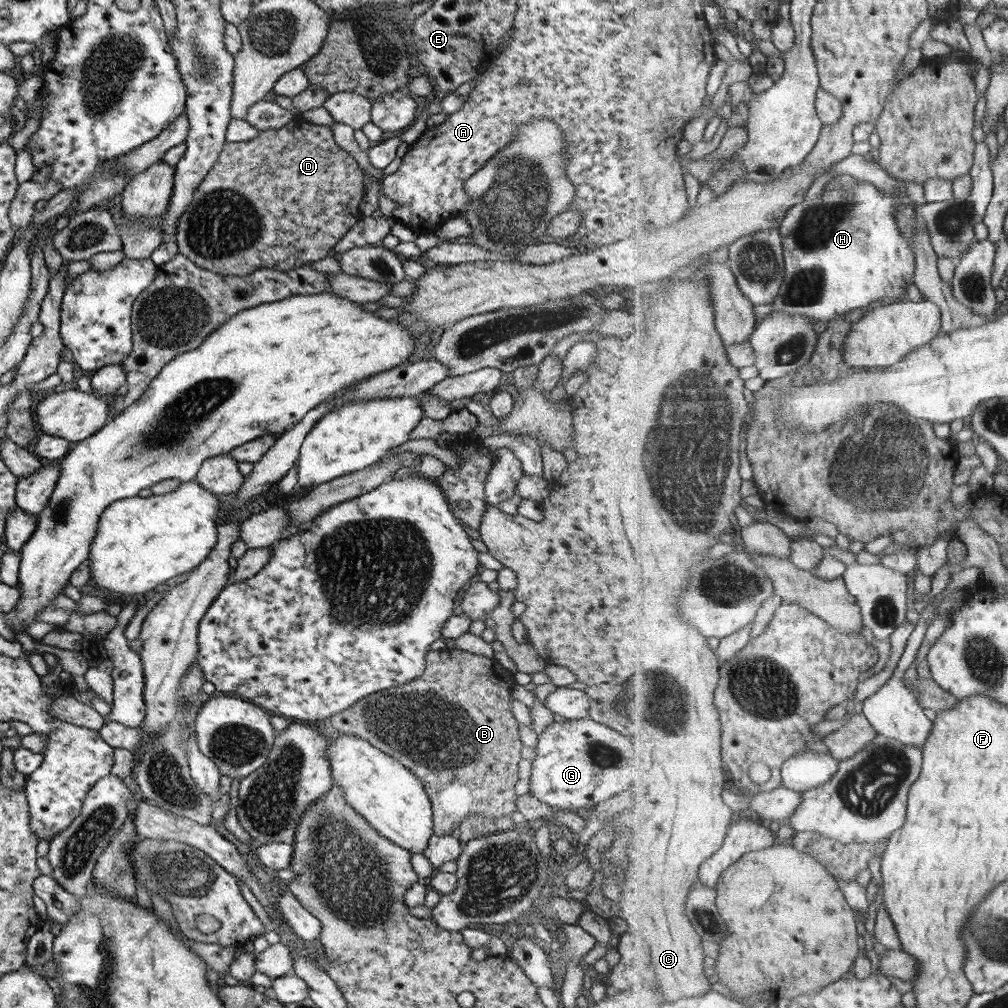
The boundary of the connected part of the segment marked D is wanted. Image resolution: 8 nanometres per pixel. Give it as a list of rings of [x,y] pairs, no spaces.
[[[300,117],[292,118],[285,126],[278,129],[265,129],[259,131],[252,139],[241,142],[223,143],[219,151],[217,160],[213,166],[205,173],[202,181],[193,191],[189,204],[179,215],[177,226],[175,226],[174,242],[178,247],[178,254],[189,258],[195,266],[204,270],[209,270],[219,276],[239,276],[252,274],[258,269],[271,269],[279,272],[288,272],[298,267],[303,267],[307,263],[312,263],[323,259],[328,255],[333,246],[337,243],[360,219],[363,218],[359,211],[359,202],[364,195],[365,186],[363,184],[362,170],[359,169],[353,156],[341,149],[333,141],[330,126],[314,125]]]

